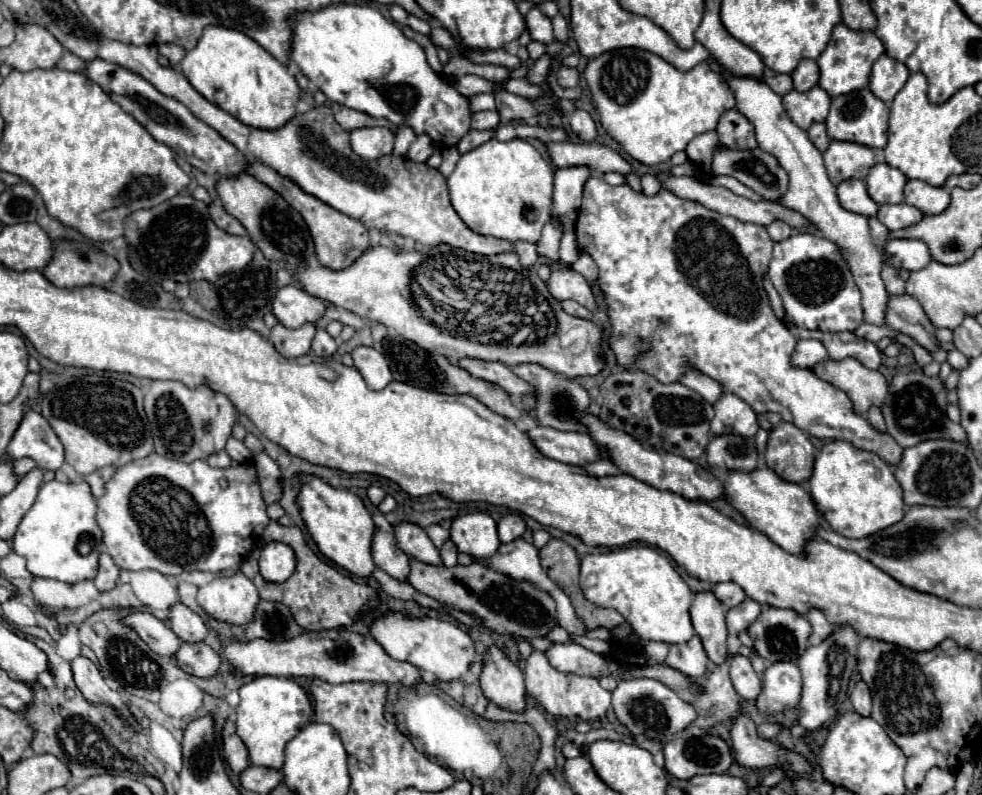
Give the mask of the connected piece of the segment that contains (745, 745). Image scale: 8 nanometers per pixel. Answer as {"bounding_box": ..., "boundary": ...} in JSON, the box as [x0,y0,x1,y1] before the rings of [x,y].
{"bounding_box":[731,711,811,773],"boundary":[[[739,711],[731,719],[731,745],[735,759],[741,767],[761,769],[775,763],[785,763],[793,773],[811,771],[811,765],[797,753],[789,753],[767,739],[761,739],[755,731],[753,719]]]}

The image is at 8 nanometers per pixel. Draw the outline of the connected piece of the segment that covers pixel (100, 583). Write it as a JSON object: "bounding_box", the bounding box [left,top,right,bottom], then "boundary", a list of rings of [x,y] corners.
{"bounding_box":[93,553,119,591],"boundary":[[[101,553],[101,557],[99,557],[99,573],[97,573],[97,577],[93,581],[95,581],[95,587],[99,591],[109,591],[109,589],[113,589],[117,585],[119,567],[113,563],[109,553]]]}

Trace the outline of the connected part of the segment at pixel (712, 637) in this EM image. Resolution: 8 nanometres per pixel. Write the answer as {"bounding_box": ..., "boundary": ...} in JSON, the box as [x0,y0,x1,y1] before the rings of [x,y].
{"bounding_box":[689,591,727,663],"boundary":[[[701,591],[695,593],[689,613],[707,657],[713,663],[723,663],[727,659],[727,625],[723,603],[719,603],[711,591]]]}

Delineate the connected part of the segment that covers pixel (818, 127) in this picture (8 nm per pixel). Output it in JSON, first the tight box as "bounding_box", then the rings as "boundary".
{"bounding_box":[807,123,829,151],"boundary":[[[813,123],[809,129],[807,129],[807,135],[811,139],[811,143],[819,149],[819,151],[825,151],[829,147],[829,135],[825,131],[825,123]]]}

